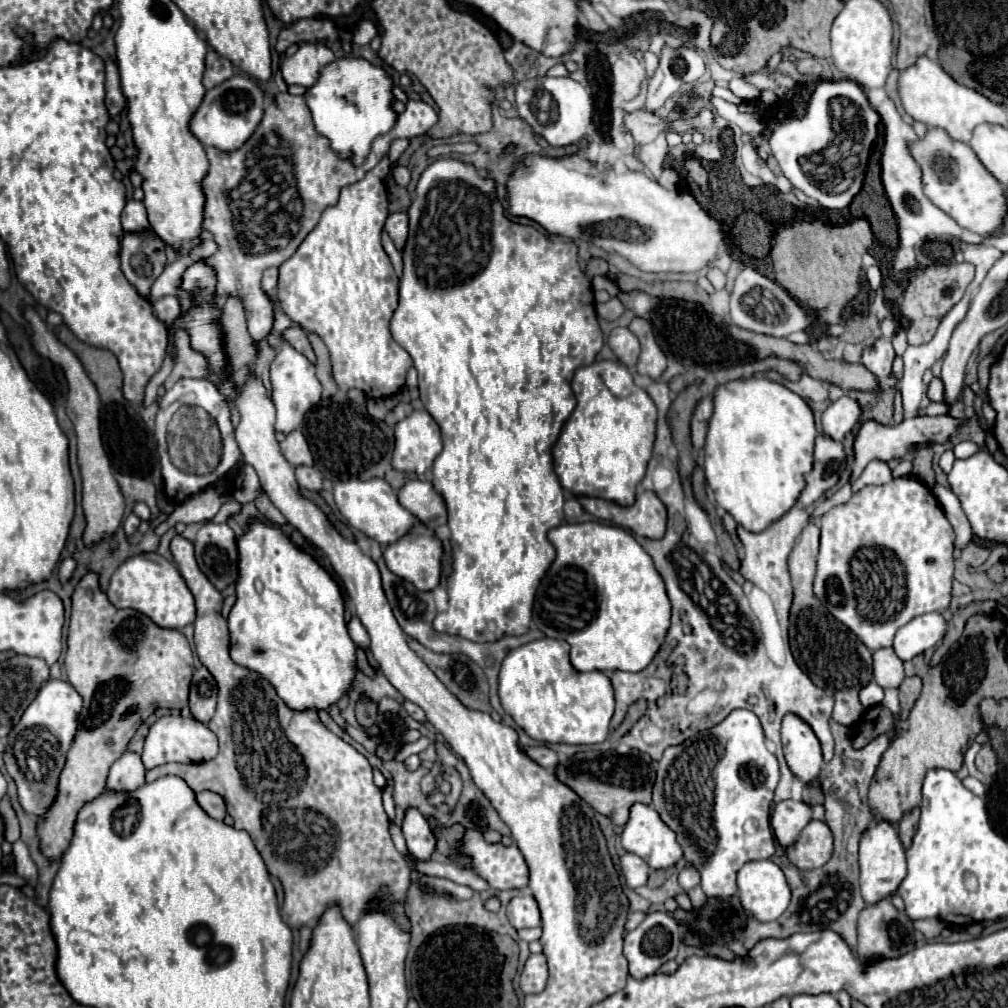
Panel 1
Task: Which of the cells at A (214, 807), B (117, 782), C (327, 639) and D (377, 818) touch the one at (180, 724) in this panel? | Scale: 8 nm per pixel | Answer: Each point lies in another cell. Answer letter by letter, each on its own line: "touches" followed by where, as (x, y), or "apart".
A: apart
B: touches (143, 762)
C: apart
D: touches (194, 762)

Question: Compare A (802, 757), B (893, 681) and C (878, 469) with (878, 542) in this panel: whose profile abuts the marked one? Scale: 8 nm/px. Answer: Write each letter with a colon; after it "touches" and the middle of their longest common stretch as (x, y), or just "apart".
A: apart
B: touches (882, 647)
C: touches (873, 484)

